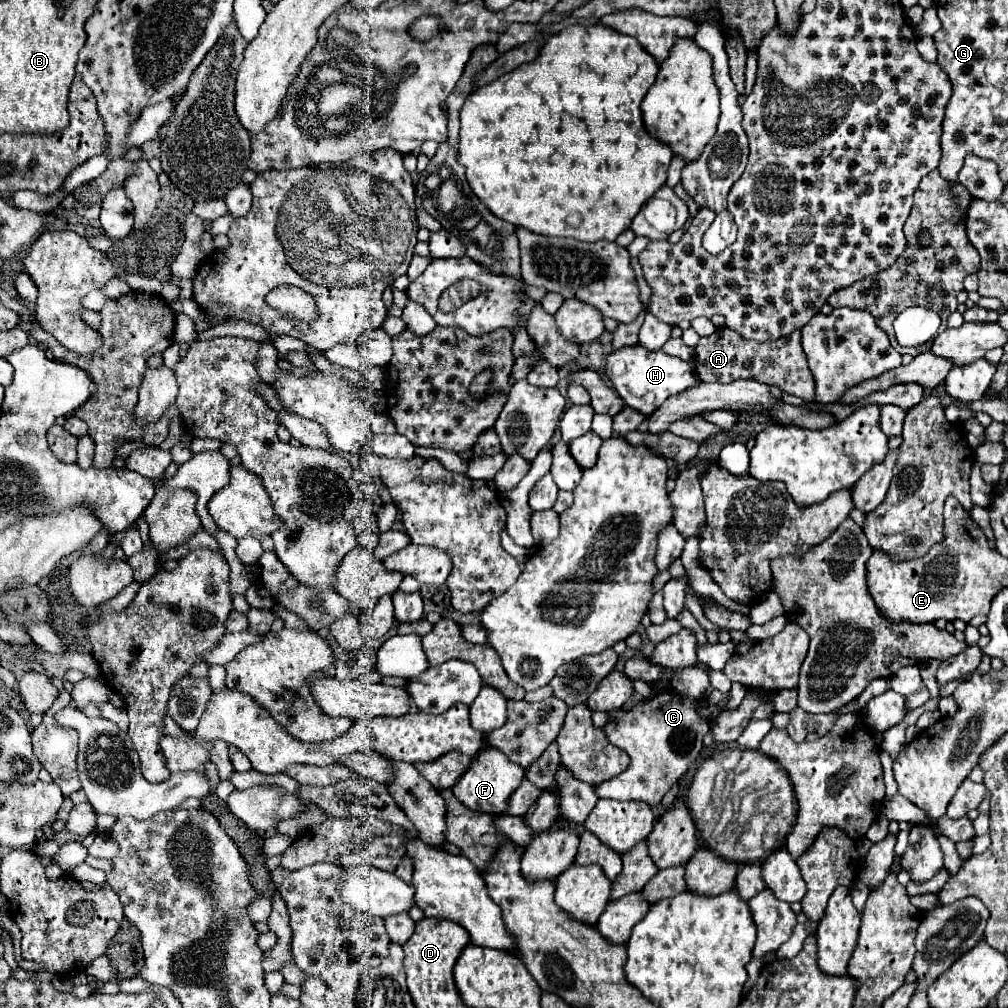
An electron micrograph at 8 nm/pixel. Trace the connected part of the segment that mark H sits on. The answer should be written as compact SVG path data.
M642 345L622 347L606 355L606 375L612 381L614 389L622 397L622 401L642 415L646 415L646 401L654 405L662 405L670 395L684 391L698 383L698 375L694 377L694 363L682 361L678 357L670 357L664 351L648 351Z

